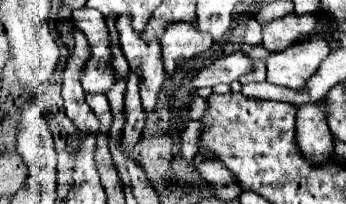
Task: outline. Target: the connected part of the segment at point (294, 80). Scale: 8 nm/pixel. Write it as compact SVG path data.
M312 35L306 41L292 45L284 53L270 53L262 47L250 47L246 57L263 59L267 66L266 80L275 85L286 85L290 89L304 87L306 79L316 71L318 63L330 53L328 41Z

